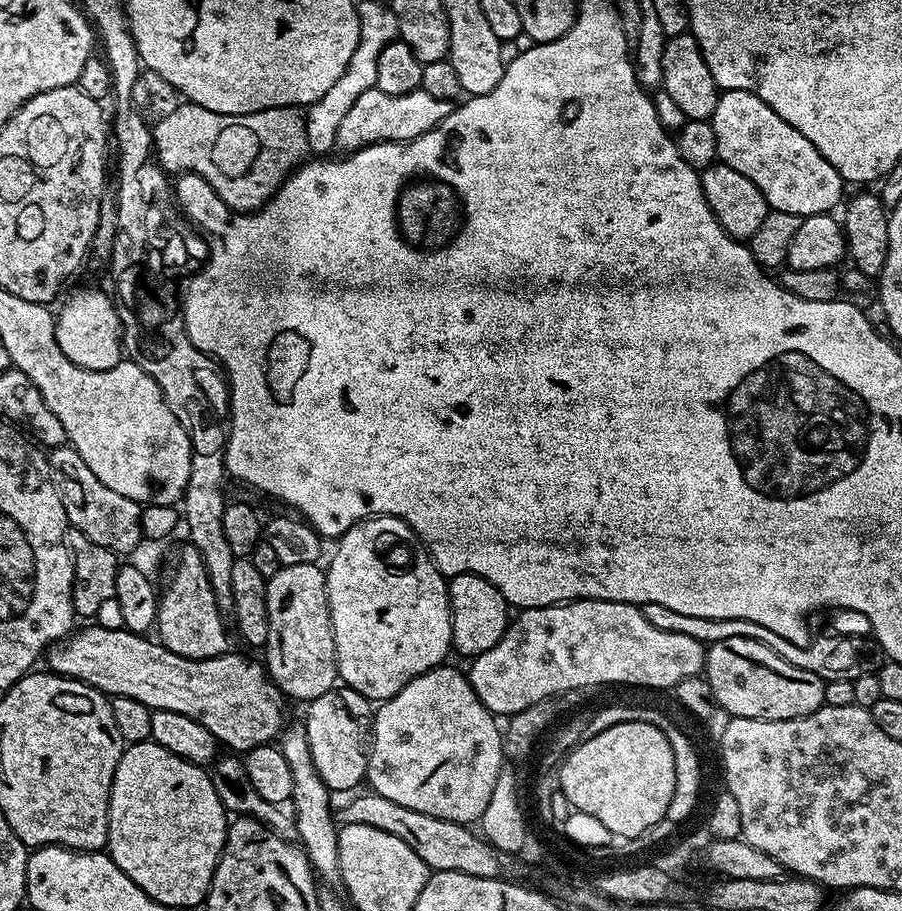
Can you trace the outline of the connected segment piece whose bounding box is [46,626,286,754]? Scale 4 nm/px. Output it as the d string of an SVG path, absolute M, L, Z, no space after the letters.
M91 626L73 631L67 638L55 643L46 653L47 667L58 676L69 676L72 680L81 680L96 688L111 698L114 696L125 696L134 698L134 702L142 702L142 706L151 708L153 712L162 710L174 710L174 714L186 714L186 718L194 718L225 749L236 754L247 754L250 749L257 748L263 744L272 744L279 737L285 727L284 704L285 697L279 688L272 683L265 665L236 652L228 652L225 656L208 656L205 660L191 660L188 656L179 656L168 648L148 640L147 635L130 632L127 628L118 630L106 630L99 626Z

